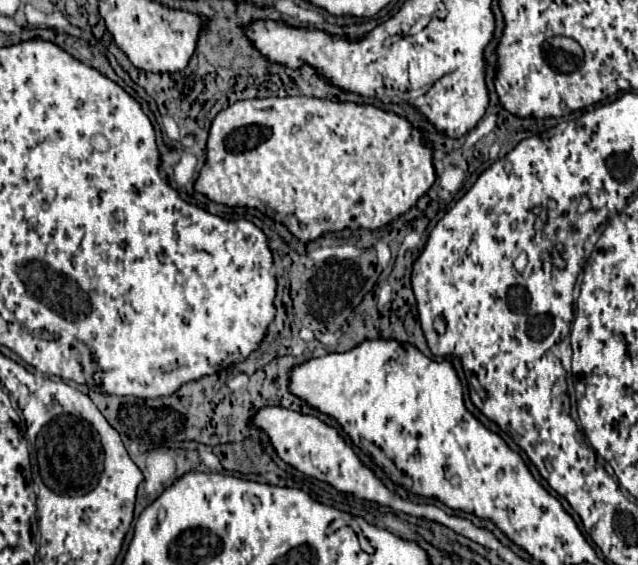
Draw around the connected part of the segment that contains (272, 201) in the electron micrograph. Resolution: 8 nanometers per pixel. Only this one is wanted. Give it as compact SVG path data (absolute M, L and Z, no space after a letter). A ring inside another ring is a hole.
M267 97L267 99L249 99L249 101L237 101L235 105L223 109L211 123L209 139L207 139L207 159L205 165L199 171L199 177L195 181L195 191L203 193L207 199L227 205L227 207L253 207L267 215L271 215L275 221L283 223L291 235L295 235L301 243L315 241L323 233L343 231L343 229L379 229L387 225L389 221L397 219L405 211L409 211L415 201L429 191L429 187L435 183L435 169L431 163L431 149L427 149L421 143L421 133L409 125L407 119L397 117L393 113L387 113L383 109L377 109L373 105L357 105L357 103L333 103L329 99L315 99L315 97Z

